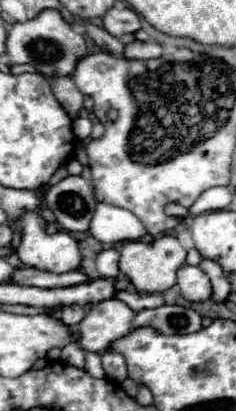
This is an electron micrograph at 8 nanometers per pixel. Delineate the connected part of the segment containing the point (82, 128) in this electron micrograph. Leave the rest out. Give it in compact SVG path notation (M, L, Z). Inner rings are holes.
M76 119L74 121L74 135L78 137L78 139L86 139L88 135L90 135L90 131L92 131L92 121L90 119Z

